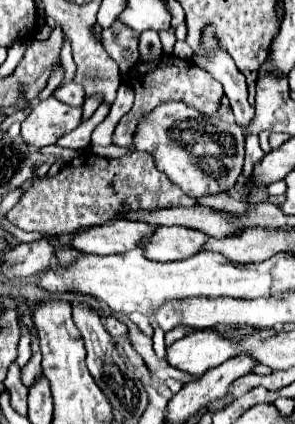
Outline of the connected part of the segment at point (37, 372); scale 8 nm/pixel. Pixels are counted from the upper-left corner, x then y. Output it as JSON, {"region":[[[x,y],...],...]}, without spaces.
{"region":[[[39,349],[33,353],[31,361],[23,367],[21,377],[23,377],[23,383],[25,383],[27,387],[33,387],[35,381],[39,381],[39,379],[43,377],[43,371],[41,371],[41,353],[39,353]]]}

